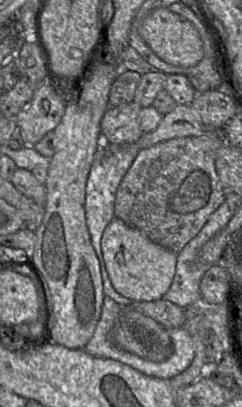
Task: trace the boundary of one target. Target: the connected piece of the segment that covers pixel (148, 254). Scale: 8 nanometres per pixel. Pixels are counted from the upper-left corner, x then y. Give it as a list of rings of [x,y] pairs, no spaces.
[[[114,217],[101,238],[101,250],[112,286],[120,295],[136,302],[162,299],[176,271],[177,254],[147,238],[135,227]]]

